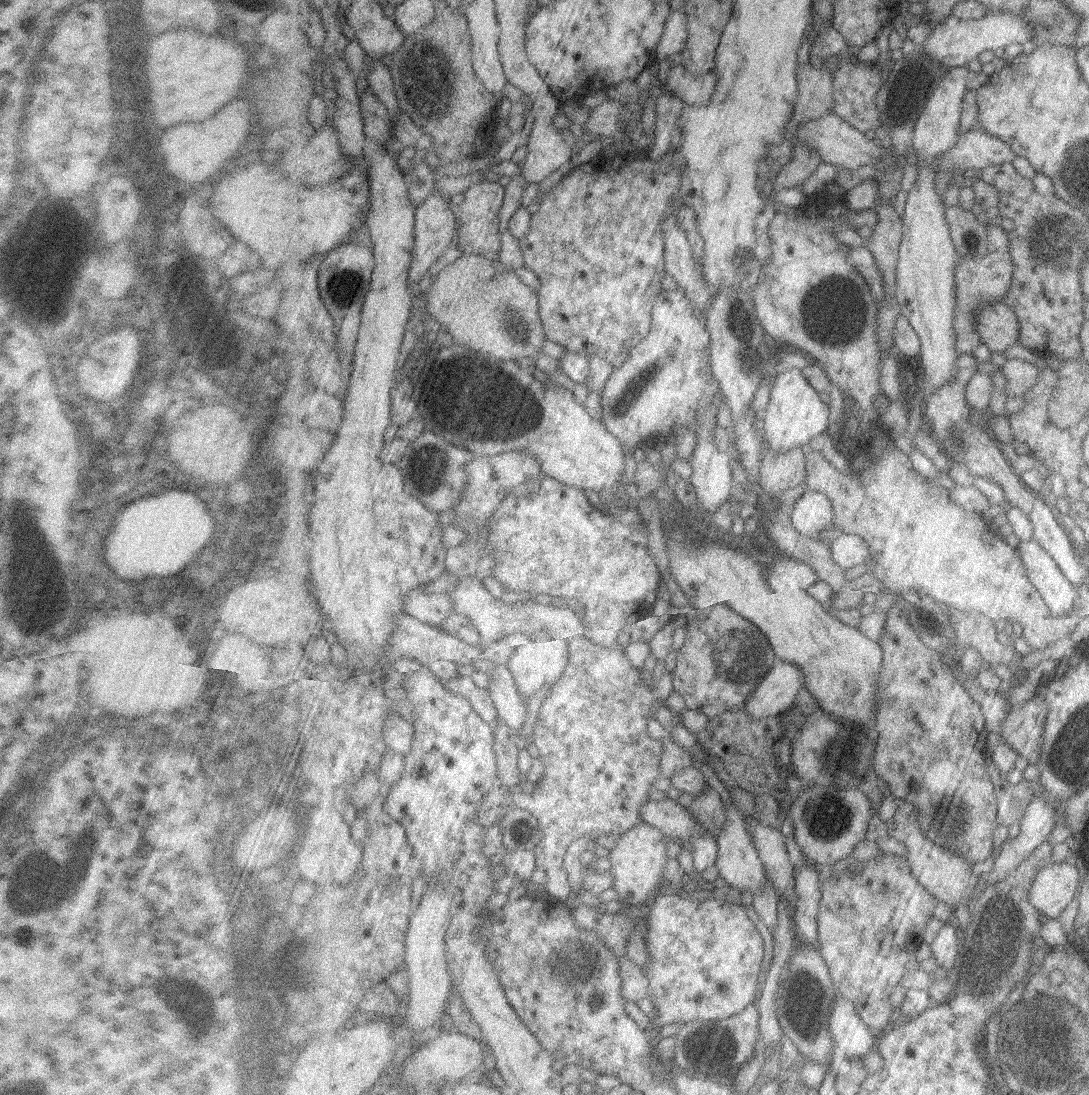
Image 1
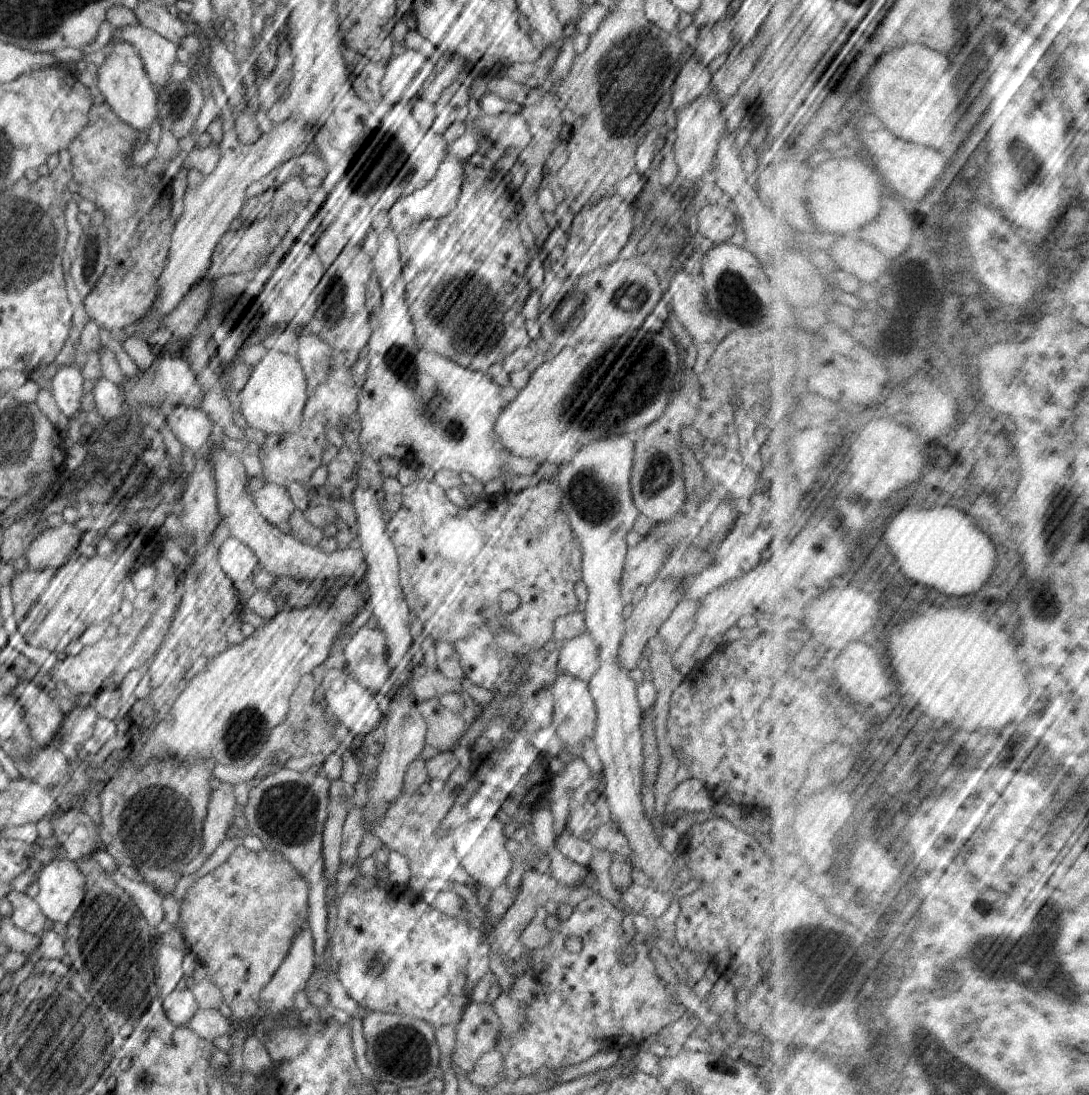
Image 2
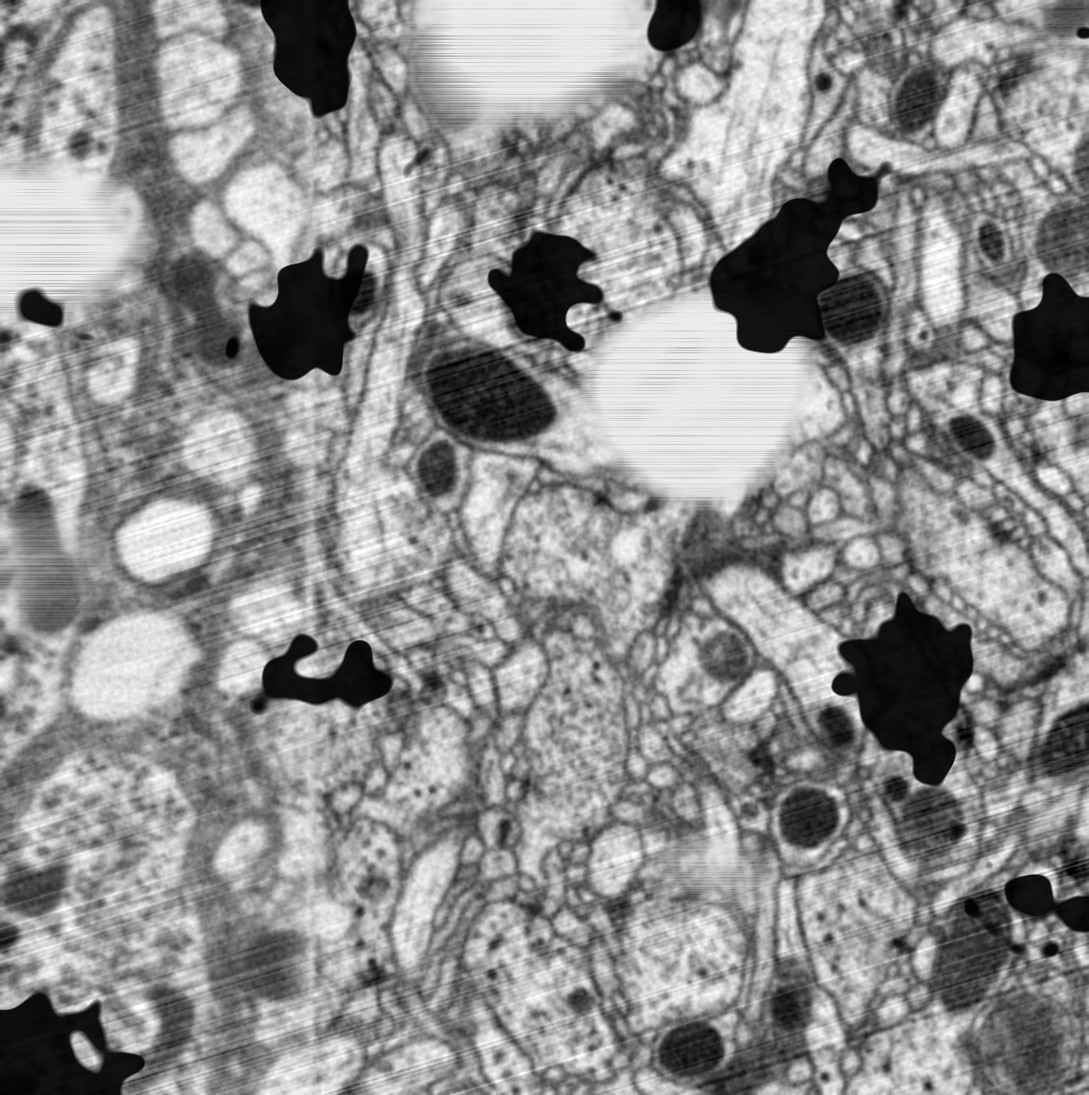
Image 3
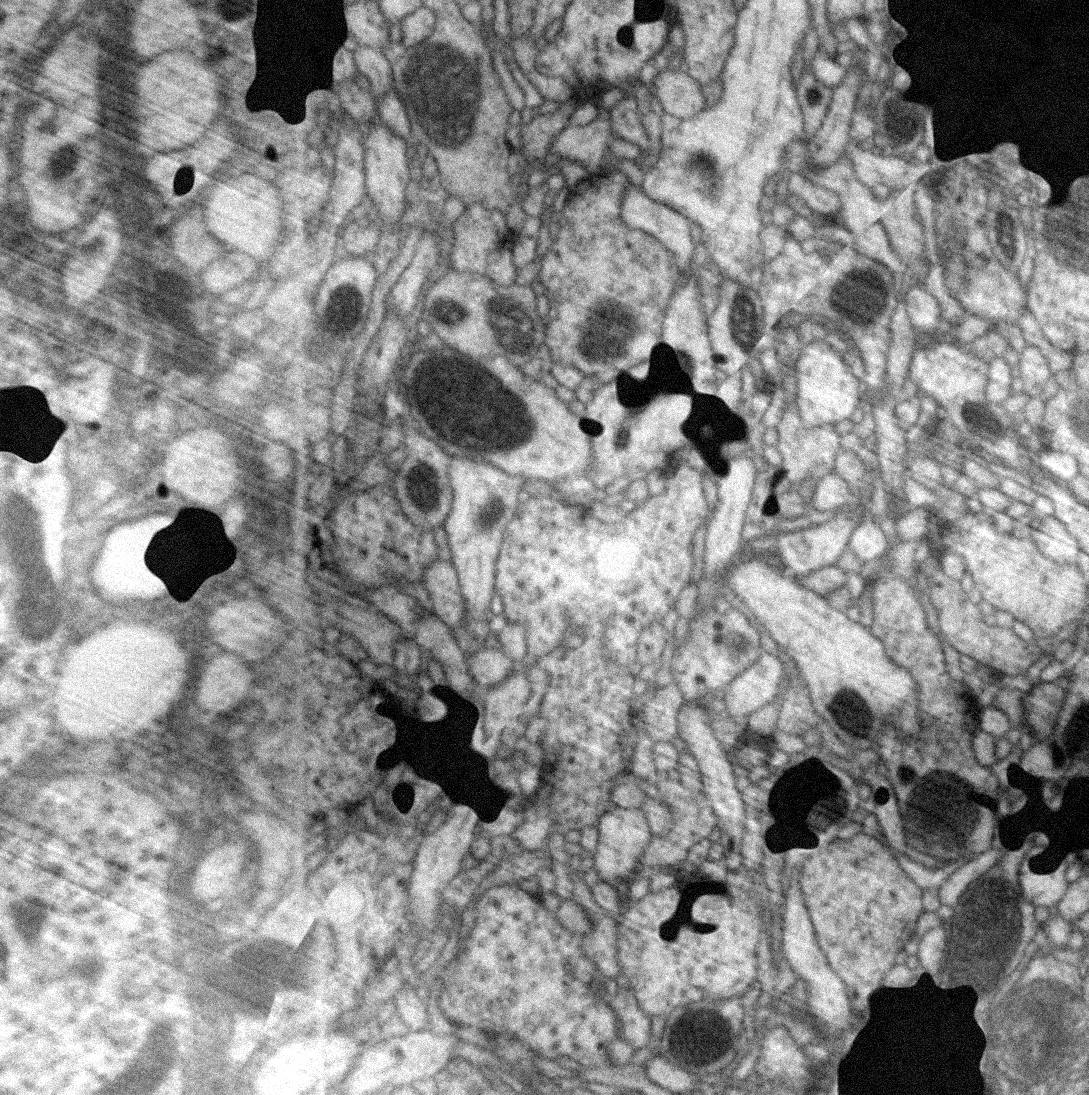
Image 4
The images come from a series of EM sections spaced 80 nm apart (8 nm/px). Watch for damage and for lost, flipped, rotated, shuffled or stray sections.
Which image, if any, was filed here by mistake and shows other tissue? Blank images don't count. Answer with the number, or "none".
none

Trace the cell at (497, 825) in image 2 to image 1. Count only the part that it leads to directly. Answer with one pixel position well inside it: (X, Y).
(638, 862)

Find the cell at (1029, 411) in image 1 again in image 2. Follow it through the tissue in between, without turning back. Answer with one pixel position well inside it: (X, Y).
(13, 441)

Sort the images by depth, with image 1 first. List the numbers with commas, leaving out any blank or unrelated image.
1, 3, 4, 2

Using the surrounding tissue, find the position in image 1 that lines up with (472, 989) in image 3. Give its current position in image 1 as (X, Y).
(488, 988)

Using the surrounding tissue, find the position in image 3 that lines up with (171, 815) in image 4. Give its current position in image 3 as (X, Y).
(182, 801)

